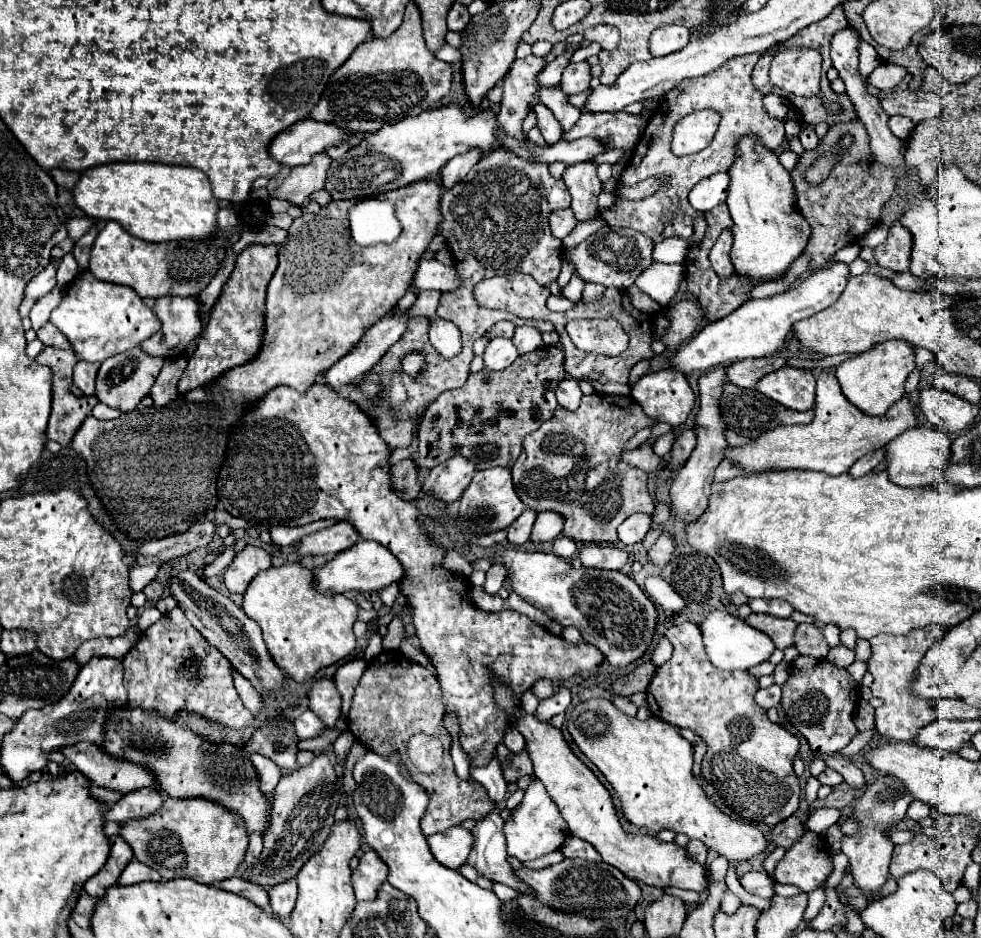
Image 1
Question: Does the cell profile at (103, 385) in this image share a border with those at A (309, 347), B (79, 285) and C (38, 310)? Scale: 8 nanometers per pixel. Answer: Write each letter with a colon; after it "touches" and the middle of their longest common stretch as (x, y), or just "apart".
A: touches (130, 411)
B: touches (120, 352)
C: apart

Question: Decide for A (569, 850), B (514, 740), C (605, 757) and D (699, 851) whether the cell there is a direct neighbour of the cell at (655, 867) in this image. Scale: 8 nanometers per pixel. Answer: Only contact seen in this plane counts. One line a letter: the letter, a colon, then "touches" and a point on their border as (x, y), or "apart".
A: touches (589, 844)
B: touches (521, 734)
C: touches (646, 832)
D: touches (692, 859)

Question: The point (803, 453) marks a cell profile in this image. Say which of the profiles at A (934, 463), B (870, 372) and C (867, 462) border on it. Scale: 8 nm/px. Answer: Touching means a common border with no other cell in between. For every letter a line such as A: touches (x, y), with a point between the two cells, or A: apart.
A: touches (900, 435)
B: touches (856, 406)
C: touches (864, 456)

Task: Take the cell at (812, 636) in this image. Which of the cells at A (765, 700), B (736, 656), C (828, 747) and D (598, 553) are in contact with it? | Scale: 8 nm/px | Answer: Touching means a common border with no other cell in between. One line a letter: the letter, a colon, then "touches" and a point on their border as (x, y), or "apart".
A: apart
B: apart
C: touches (811, 656)
D: apart

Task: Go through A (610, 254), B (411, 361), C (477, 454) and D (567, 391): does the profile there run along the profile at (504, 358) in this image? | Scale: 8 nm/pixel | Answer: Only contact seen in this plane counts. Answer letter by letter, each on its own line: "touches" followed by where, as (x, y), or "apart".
A: apart
B: apart
C: touches (503, 369)
D: apart

